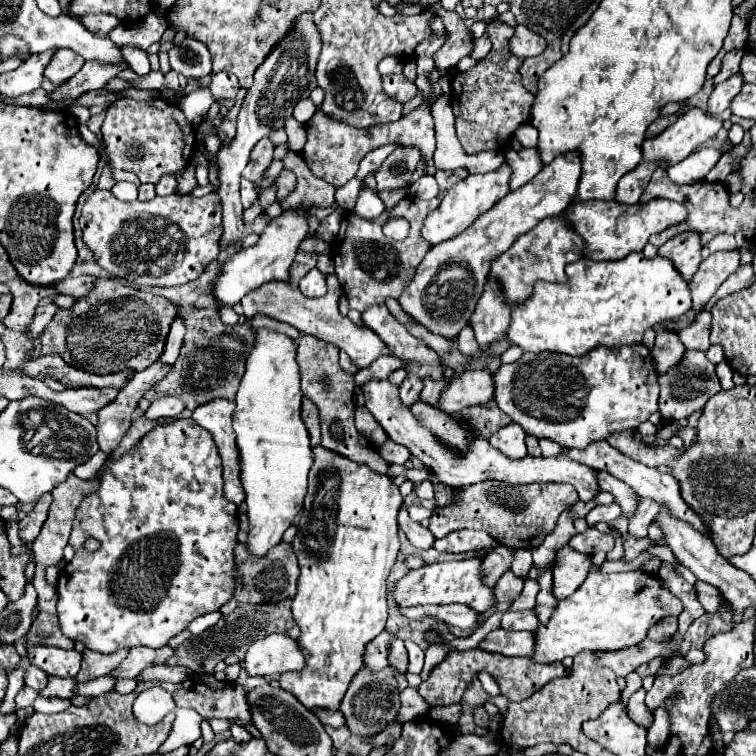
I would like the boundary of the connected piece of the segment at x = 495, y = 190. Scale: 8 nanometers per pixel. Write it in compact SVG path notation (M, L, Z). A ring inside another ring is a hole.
M502 165L500 169L486 173L486 175L470 175L462 181L458 181L442 199L442 203L426 215L424 227L422 227L422 237L430 245L438 245L442 241L448 241L456 235L460 235L464 229L468 229L482 213L486 213L494 203L498 203L510 189L508 189L508 165Z

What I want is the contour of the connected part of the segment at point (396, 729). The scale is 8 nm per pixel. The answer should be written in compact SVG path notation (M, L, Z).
M390 723L382 733L378 733L378 735L372 739L374 747L378 747L378 745L386 745L386 743L392 745L392 743L400 737L400 729L402 729L400 723Z

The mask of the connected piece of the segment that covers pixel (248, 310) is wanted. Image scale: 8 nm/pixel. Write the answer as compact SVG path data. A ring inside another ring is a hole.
M336 275L328 277L328 293L324 297L318 297L318 299L304 297L296 285L288 285L284 281L268 281L268 283L256 287L252 293L248 293L248 297L244 297L244 301L242 301L242 307L244 307L246 319L252 319L256 315L266 315L270 319L288 323L306 335L314 335L326 343L336 345L338 349L348 353L348 357L352 359L352 363L358 369L368 367L380 355L390 355L390 349L386 347L386 343L372 329L368 329L366 325L352 323L348 317L344 317L338 311L338 297L340 295L342 295L342 289L340 289Z

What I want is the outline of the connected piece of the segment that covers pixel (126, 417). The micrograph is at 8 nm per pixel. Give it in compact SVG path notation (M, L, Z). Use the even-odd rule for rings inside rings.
M160 363L150 365L148 369L136 373L126 387L118 393L118 397L102 407L98 411L98 427L96 427L96 441L100 445L100 451L104 453L112 453L118 445L120 439L124 437L124 433L128 431L130 419L132 419L132 411L138 407L140 397L158 381L164 379L164 375L168 373L170 367L164 367Z

